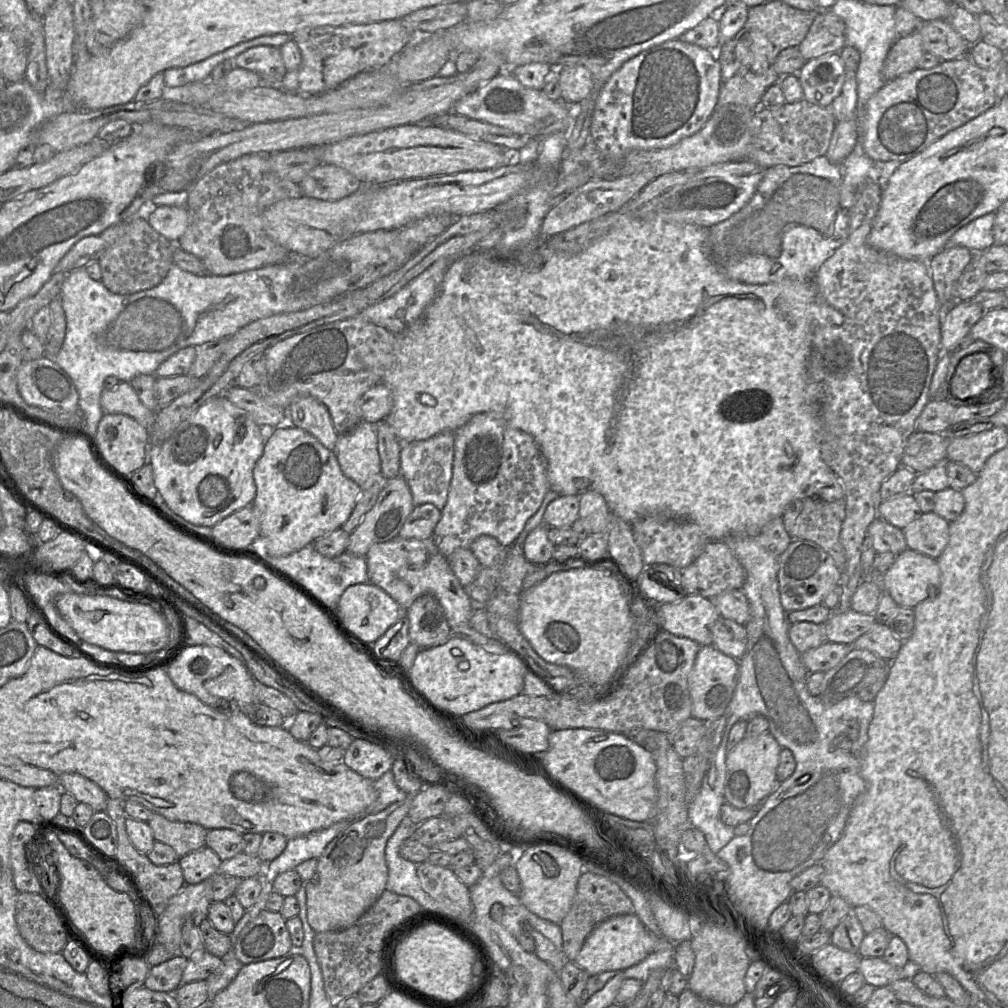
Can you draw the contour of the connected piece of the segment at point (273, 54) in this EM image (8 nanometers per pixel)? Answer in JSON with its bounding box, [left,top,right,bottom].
[234,46,287,84]

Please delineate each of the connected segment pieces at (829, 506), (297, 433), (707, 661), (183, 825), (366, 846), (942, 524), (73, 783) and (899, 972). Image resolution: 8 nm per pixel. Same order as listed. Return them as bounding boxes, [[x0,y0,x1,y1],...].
[[789,495,846,571],[251,423,363,557],[688,644,738,722],[148,813,207,858],[305,794,416,933],[902,511,950,560],[58,773,108,812],[859,958,919,988]]

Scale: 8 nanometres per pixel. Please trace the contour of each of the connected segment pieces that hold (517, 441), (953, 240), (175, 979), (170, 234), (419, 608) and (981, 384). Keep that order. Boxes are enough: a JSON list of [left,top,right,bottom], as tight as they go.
[[432,412,551,558],[945,213,996,253],[145,955,188,994],[147,206,189,243],[407,594,452,649],[951,353,995,400]]

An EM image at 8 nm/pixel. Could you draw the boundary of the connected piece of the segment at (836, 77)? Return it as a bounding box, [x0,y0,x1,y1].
[798,52,846,107]

